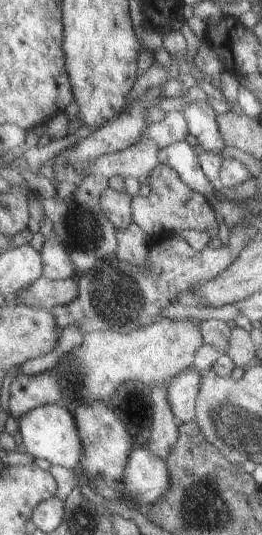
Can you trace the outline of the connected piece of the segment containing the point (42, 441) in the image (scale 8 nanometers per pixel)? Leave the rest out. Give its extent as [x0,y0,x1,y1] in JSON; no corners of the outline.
[18,404,82,469]

